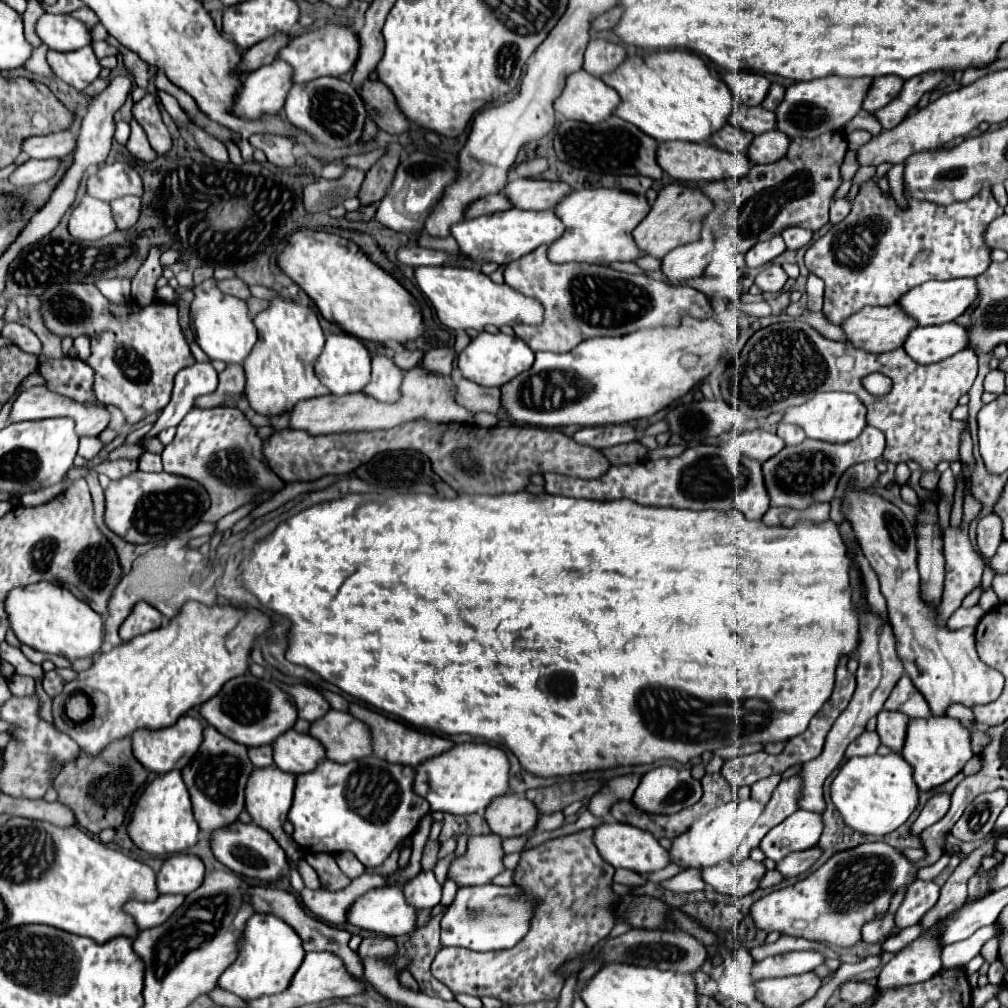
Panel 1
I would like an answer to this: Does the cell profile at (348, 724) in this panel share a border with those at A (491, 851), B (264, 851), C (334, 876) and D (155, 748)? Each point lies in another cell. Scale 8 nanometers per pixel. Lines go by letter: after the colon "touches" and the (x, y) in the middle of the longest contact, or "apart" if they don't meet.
A: apart
B: apart
C: apart
D: apart

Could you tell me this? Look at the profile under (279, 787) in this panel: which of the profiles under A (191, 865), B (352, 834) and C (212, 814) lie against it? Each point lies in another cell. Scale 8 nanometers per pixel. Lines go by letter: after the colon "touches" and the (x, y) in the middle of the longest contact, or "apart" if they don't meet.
A: apart
B: touches (292, 797)
C: touches (245, 787)

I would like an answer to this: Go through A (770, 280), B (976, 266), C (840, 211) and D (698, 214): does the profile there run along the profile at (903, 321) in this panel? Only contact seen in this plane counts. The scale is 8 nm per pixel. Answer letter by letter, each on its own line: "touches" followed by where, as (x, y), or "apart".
A: apart
B: touches (866, 306)
C: apart
D: apart

